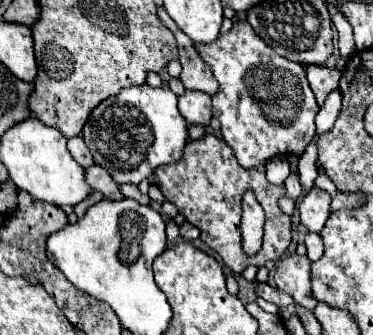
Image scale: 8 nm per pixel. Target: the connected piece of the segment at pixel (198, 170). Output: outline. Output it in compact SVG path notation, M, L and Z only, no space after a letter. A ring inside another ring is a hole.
M203 135L199 141L187 143L183 157L177 163L169 163L167 167L155 169L155 185L161 189L167 201L175 203L179 213L201 231L201 241L207 243L213 251L221 255L227 267L235 273L243 273L245 267L257 265L263 267L267 261L277 261L285 255L291 243L291 219L279 209L277 199L285 193L283 187L277 187L267 181L265 167L243 169L231 147L223 139L215 135ZM251 187L265 209L265 237L263 249L255 257L243 255L239 247L239 215L241 215L241 197L243 189Z

